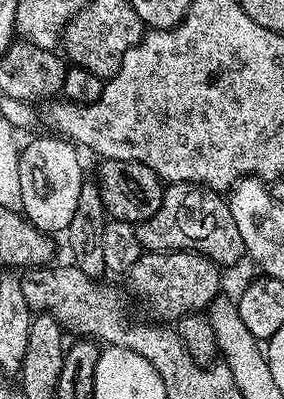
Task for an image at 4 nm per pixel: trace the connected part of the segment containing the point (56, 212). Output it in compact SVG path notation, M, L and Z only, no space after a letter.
M55 134L39 136L31 140L19 153L19 177L21 178L21 212L35 228L48 234L66 233L73 209L81 195L85 179L83 164L79 161L80 149L70 140Z

